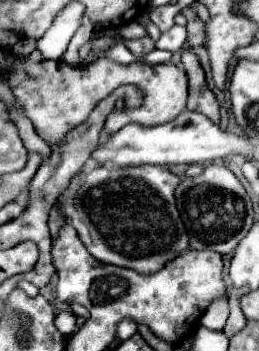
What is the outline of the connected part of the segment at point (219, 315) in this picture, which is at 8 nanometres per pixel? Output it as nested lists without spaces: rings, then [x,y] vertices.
[[[223,297],[223,299],[213,301],[213,303],[207,307],[207,311],[205,311],[203,317],[201,317],[201,325],[219,331],[219,329],[225,327],[227,317],[229,317],[229,303],[227,303],[227,297]]]

